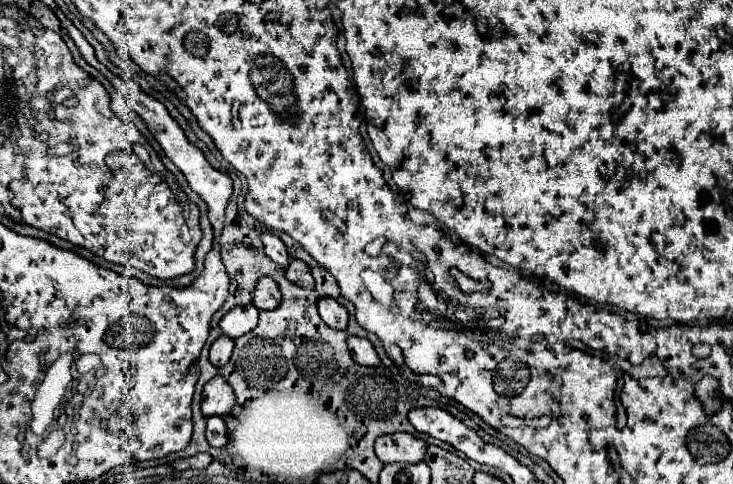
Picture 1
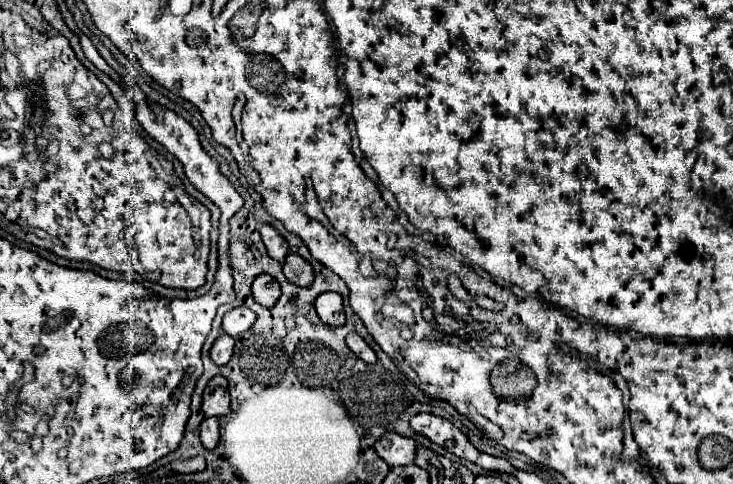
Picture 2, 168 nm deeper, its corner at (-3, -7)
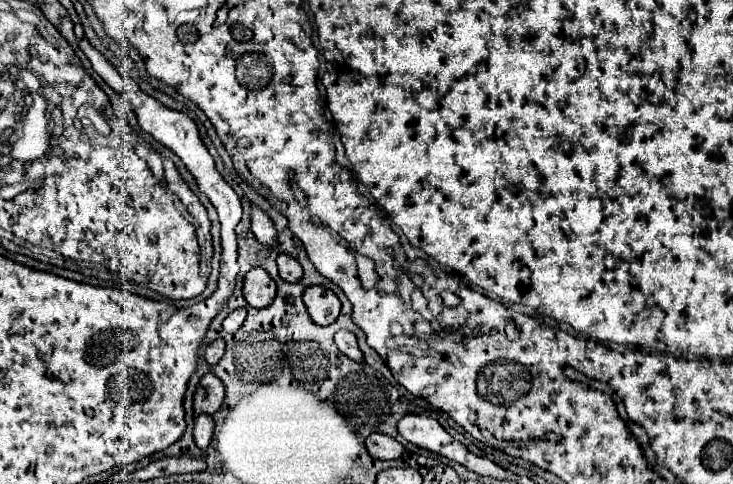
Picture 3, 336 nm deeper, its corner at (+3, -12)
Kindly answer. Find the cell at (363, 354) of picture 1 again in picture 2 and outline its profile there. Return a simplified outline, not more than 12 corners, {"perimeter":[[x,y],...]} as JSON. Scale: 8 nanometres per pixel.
{"perimeter":[[358,333],[346,335],[346,345],[366,363],[376,363],[376,353]]}

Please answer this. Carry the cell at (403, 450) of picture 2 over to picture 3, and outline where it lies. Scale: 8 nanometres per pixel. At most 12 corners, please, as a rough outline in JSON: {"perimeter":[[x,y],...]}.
{"perimeter":[[370,434],[366,448],[372,458],[398,460],[404,446],[386,434]]}

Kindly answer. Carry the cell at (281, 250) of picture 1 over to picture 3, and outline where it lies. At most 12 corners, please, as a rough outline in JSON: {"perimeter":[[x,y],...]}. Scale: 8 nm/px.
{"perimeter":[[252,206],[252,232],[268,248],[276,248],[272,220]]}

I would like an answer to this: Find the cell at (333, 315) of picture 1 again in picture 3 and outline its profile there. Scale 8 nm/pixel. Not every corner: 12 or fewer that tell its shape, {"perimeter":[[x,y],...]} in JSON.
{"perimeter":[[310,286],[302,298],[312,322],[334,324],[340,300],[332,290]]}

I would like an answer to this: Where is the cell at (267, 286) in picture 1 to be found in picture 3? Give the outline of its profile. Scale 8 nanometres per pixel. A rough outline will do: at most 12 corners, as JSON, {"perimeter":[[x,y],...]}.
{"perimeter":[[266,270],[244,276],[244,298],[266,308],[276,296],[276,282]]}

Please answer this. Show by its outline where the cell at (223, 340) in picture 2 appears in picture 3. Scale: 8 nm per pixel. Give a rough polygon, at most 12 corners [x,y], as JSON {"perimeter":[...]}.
{"perimeter":[[214,340],[206,348],[206,362],[218,364],[224,356],[224,340]]}

